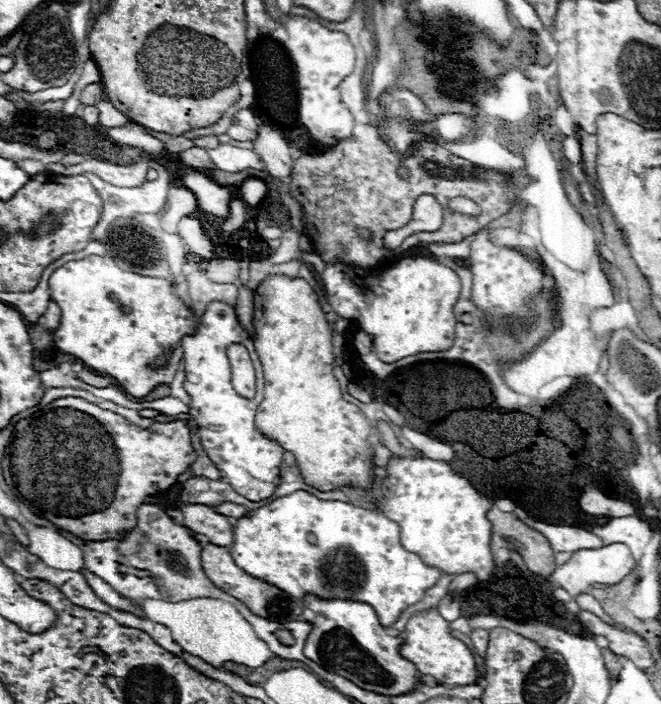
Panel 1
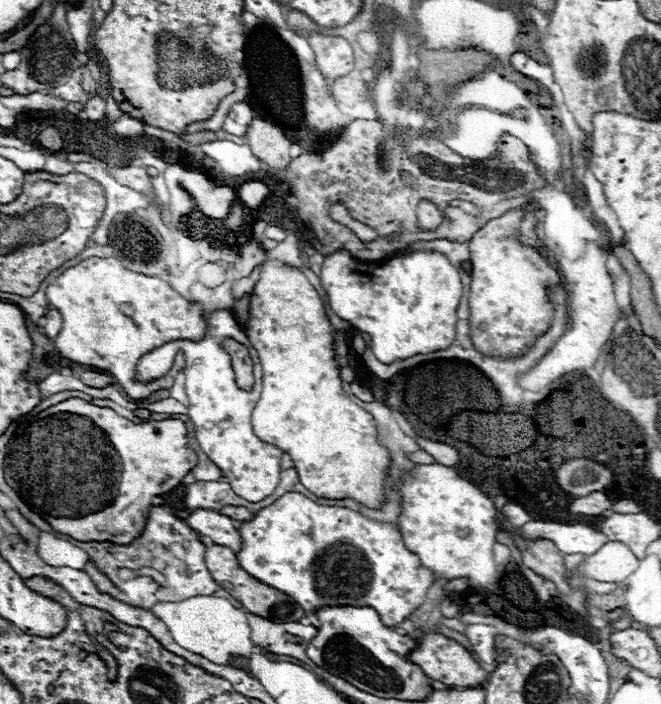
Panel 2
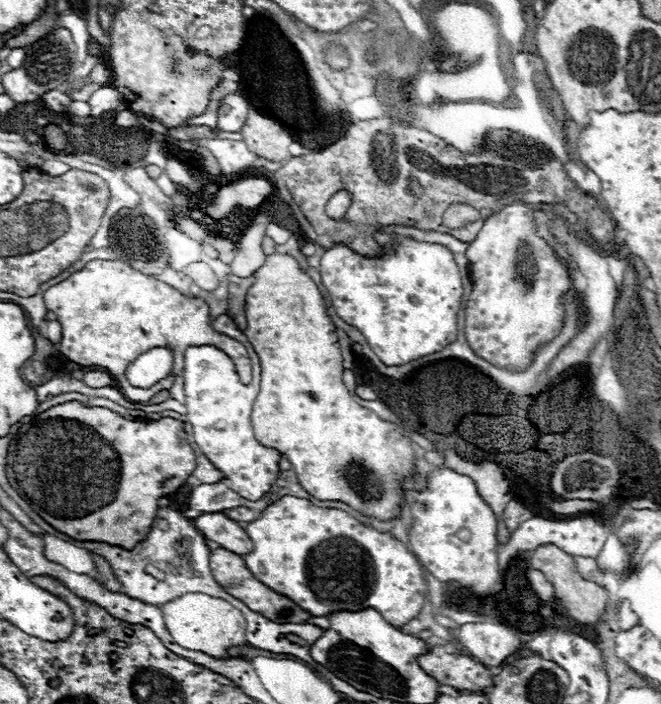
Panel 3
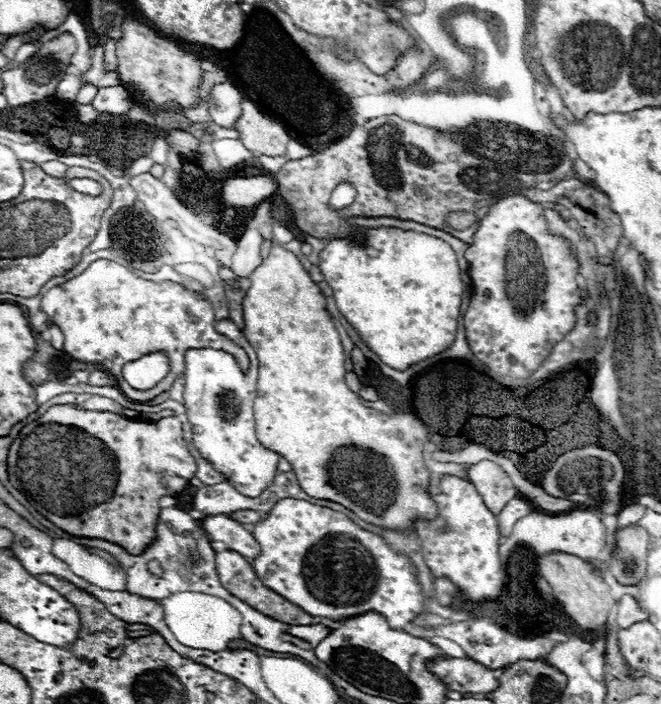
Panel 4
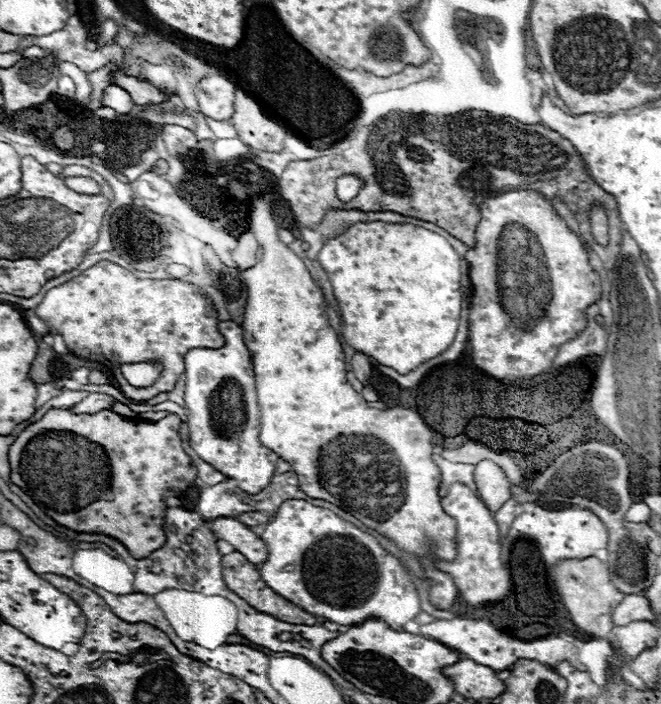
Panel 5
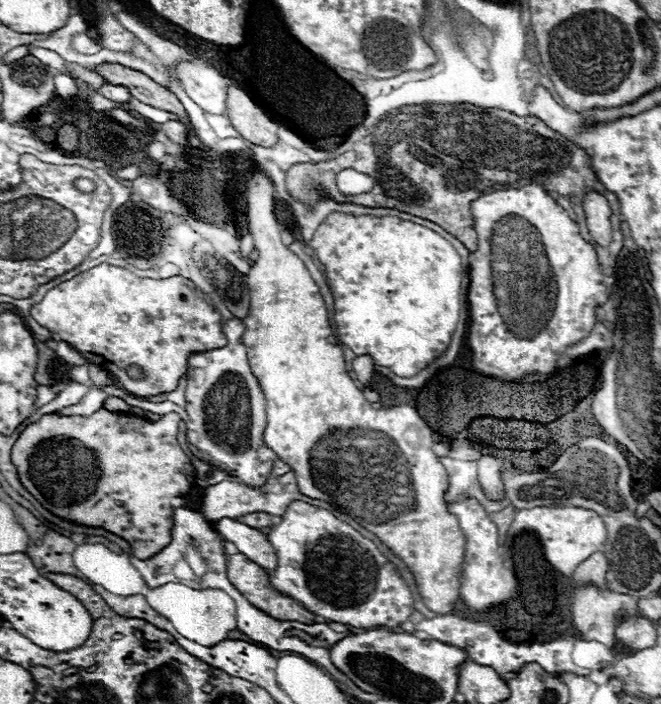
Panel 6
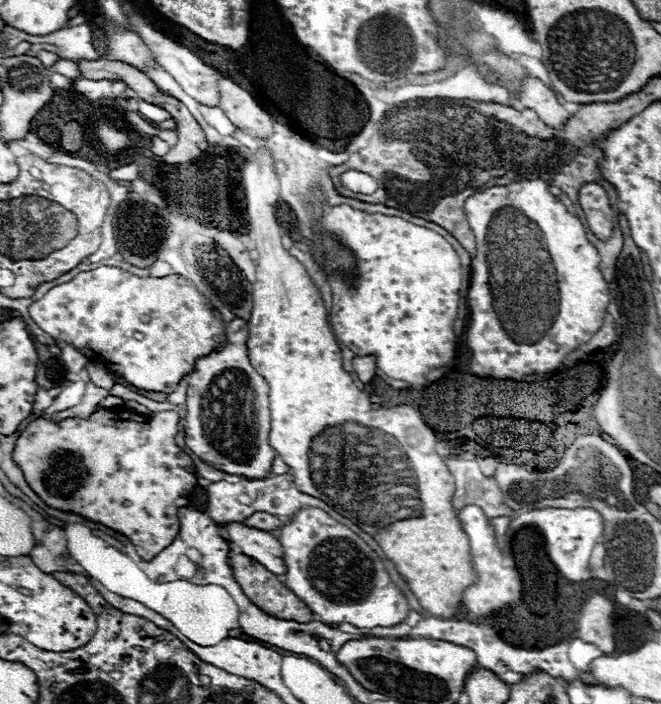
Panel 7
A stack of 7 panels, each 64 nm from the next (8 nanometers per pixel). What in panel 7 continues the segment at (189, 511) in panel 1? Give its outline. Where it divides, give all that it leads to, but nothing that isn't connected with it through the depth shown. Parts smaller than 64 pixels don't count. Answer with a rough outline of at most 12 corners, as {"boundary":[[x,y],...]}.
{"boundary":[[242,522],[222,524],[242,554],[284,574],[282,550],[270,532]]}

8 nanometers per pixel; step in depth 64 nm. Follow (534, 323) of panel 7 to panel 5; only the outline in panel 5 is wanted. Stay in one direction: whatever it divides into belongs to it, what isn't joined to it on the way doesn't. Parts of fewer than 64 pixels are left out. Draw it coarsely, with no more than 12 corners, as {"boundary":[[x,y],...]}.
{"boundary":[[536,192],[482,202],[472,360],[552,368],[600,278]]}

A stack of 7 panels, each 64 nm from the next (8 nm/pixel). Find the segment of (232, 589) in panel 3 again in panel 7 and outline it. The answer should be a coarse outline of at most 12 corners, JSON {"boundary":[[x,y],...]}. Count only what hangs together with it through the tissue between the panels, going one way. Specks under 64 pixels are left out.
{"boundary":[[230,558],[234,580],[266,614],[312,622],[312,610],[256,560]]}

